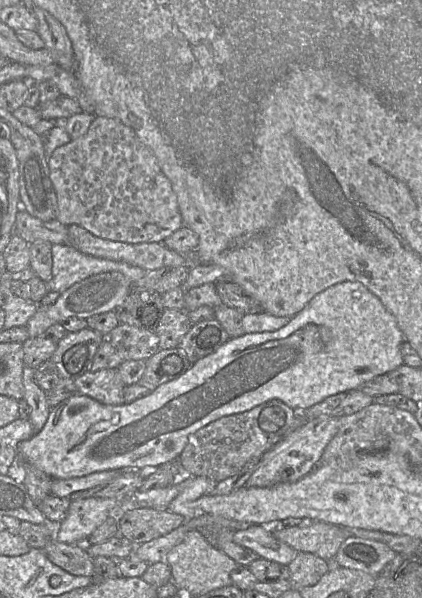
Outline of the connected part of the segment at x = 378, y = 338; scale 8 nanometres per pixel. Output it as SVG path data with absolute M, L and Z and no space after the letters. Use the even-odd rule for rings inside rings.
M357 281L337 283L318 293L280 329L230 338L180 377L130 404L105 405L80 394L62 401L50 409L40 432L18 444L18 461L36 467L53 479L70 479L115 469L147 472L177 462L189 436L221 417L248 411L272 399L304 412L329 396L359 389L365 382L404 364L400 351L404 341L395 316L366 286Z

